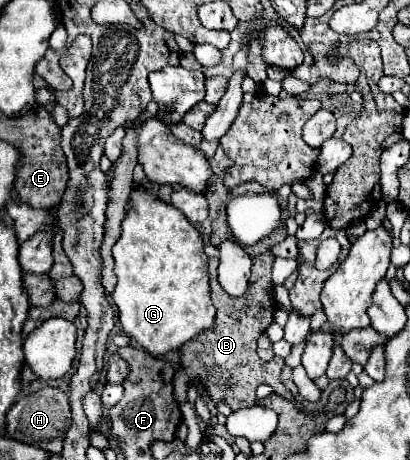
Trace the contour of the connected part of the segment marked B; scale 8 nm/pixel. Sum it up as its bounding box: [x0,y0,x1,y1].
[173,253,287,411]

